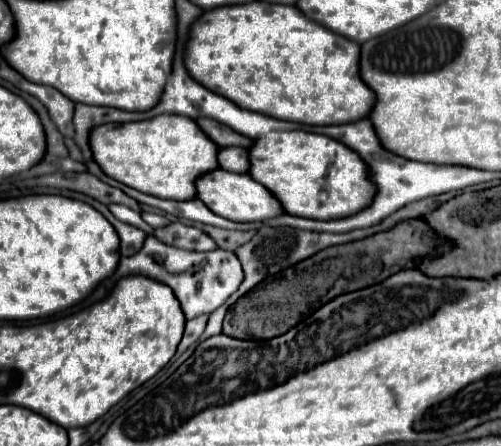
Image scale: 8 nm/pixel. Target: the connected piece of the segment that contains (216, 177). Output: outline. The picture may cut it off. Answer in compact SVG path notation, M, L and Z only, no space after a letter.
M213 169L203 173L195 181L197 199L201 199L211 211L215 211L219 217L225 217L229 221L265 221L277 215L283 215L283 207L279 201L269 195L269 191L253 181L249 175L233 175L225 169Z

